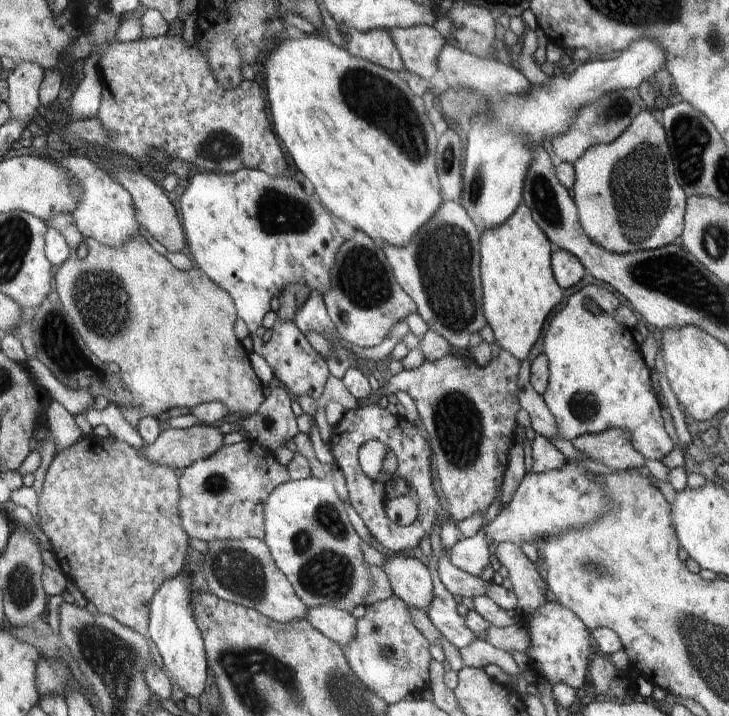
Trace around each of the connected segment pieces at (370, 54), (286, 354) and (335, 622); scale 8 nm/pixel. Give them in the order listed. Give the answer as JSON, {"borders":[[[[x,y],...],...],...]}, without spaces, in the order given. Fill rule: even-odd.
{"borders":[[[[352,27],[348,31],[346,50],[355,57],[373,62],[388,70],[400,72],[404,63],[387,29],[360,32]]],[[[277,320],[272,328],[272,337],[267,342],[262,341],[258,335],[250,335],[253,342],[253,352],[257,352],[266,360],[268,366],[273,370],[273,376],[276,376],[289,393],[296,397],[310,396],[315,401],[322,396],[324,384],[331,375],[327,362],[321,357],[306,335],[296,327],[294,321]]],[[[334,607],[308,608],[306,620],[342,649],[354,640],[357,620],[349,612]]]]}

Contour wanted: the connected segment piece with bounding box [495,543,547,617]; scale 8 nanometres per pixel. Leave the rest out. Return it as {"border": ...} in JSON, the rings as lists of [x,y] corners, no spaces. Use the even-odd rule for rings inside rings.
{"border":[[[499,543],[495,556],[508,569],[517,596],[517,610],[529,617],[547,601],[544,594],[547,584],[536,570],[537,566],[514,543]]]}

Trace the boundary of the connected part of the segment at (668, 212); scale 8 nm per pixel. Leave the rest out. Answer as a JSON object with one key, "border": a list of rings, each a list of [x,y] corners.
{"border":[[[641,110],[616,140],[608,144],[592,145],[573,162],[573,167],[575,170],[573,201],[577,206],[580,224],[590,240],[602,248],[613,253],[628,254],[646,249],[659,249],[672,244],[678,236],[682,236],[688,197],[675,177],[666,131],[652,118],[650,112]]]}

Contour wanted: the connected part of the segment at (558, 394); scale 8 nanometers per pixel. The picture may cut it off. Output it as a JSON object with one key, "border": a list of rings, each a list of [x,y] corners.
{"border":[[[596,285],[584,286],[568,298],[566,306],[552,318],[544,334],[543,353],[547,356],[550,374],[543,399],[556,419],[560,438],[571,441],[582,435],[623,428],[629,432],[633,447],[642,456],[661,461],[674,450],[674,443],[664,429],[660,404],[652,389],[650,369],[642,357],[641,346],[636,344],[632,332],[614,317],[620,305],[620,301],[610,290]]]}

